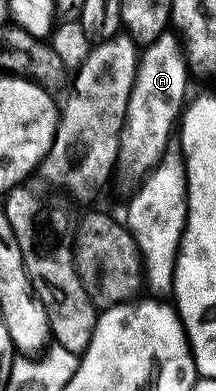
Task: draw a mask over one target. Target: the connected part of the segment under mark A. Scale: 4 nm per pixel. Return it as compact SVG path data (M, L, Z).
M175 33L160 34L158 40L143 47L140 67L136 70L134 88L124 117L124 127L120 133L119 173L140 180L160 163L164 149L173 141L174 127L179 123L189 97L188 74L190 67L184 53L184 44Z

